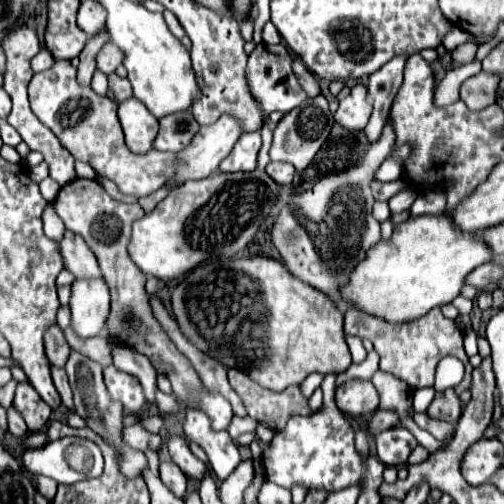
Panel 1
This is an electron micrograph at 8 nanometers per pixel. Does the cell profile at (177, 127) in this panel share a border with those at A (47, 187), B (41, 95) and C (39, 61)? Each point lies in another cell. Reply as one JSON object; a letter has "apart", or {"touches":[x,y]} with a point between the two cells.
{"A":"apart","B":{"touches":[164,151]},"C":"apart"}

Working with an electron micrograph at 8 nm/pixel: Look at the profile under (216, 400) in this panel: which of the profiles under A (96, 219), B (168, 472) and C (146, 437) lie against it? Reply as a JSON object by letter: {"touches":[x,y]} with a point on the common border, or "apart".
{"A":{"touches":[196,398]},"B":"apart","C":"apart"}

